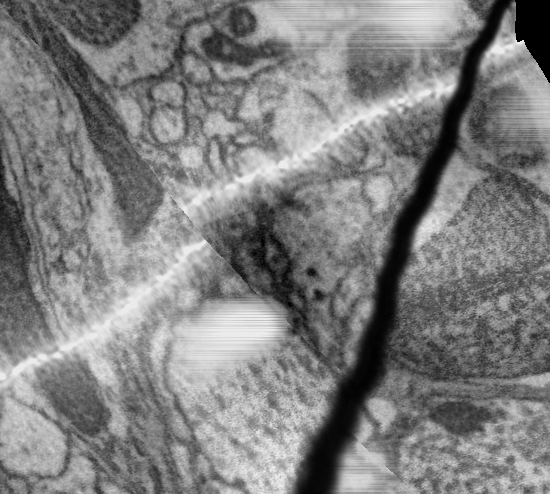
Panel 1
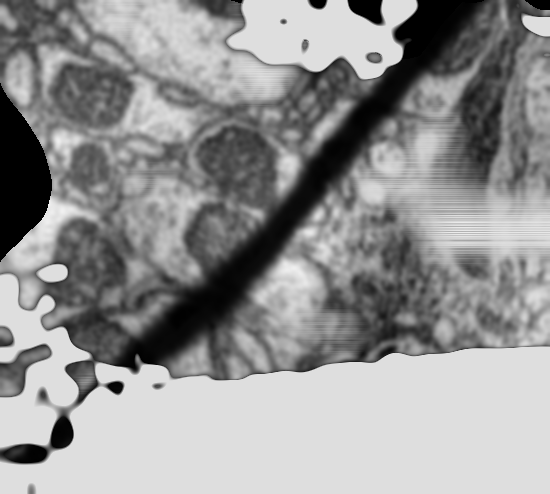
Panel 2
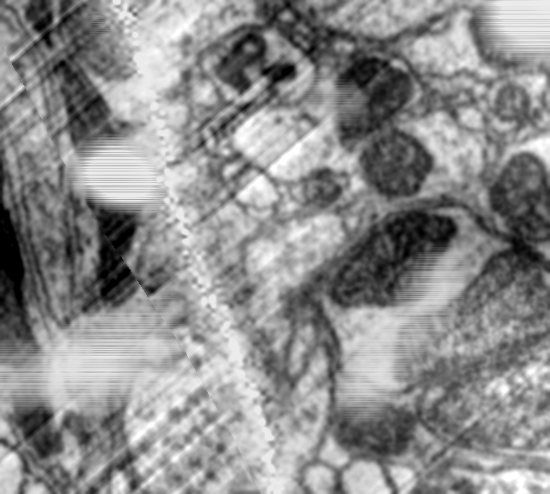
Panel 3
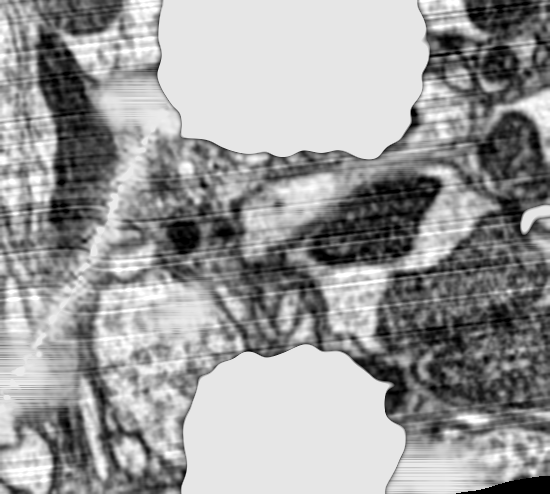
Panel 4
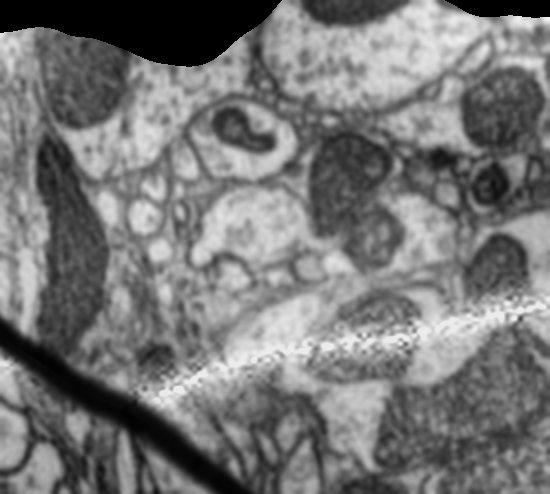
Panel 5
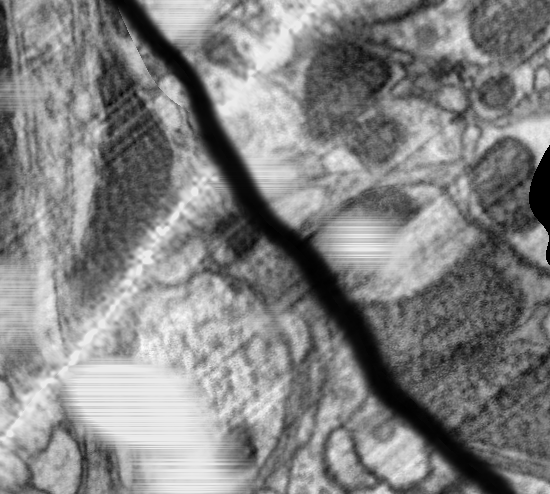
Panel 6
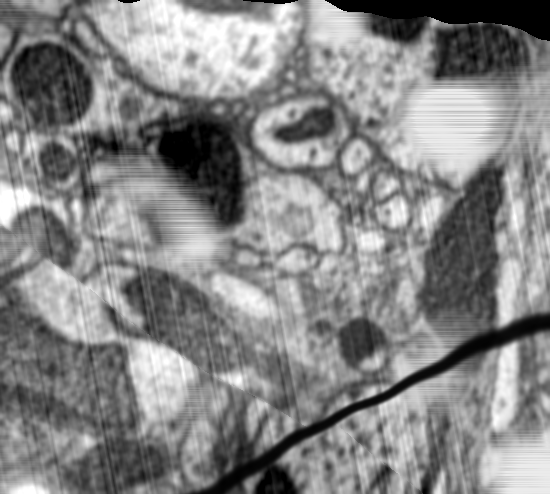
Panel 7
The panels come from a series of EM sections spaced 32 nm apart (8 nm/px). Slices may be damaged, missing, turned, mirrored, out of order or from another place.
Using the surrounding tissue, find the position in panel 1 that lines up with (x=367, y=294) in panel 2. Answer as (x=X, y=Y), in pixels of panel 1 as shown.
(x=236, y=232)

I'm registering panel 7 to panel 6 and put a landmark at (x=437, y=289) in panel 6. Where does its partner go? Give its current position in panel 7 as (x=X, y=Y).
(x=49, y=333)

